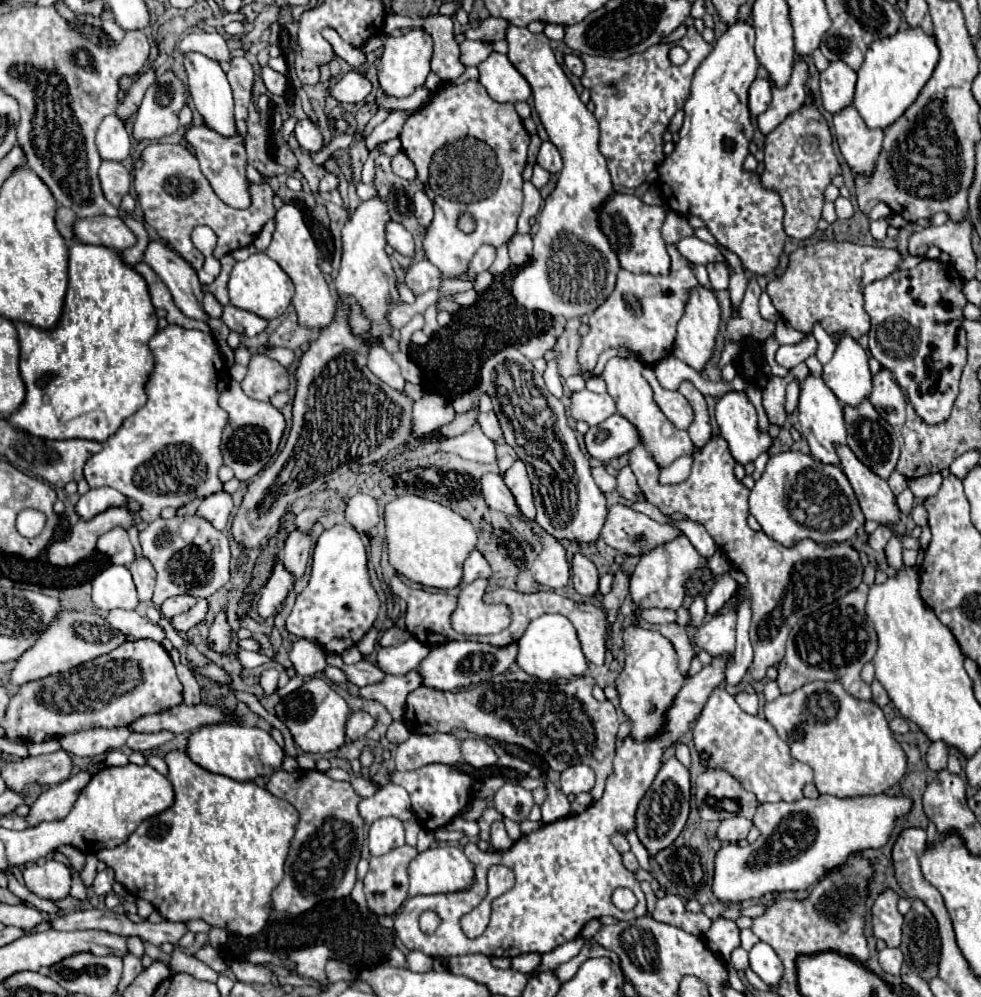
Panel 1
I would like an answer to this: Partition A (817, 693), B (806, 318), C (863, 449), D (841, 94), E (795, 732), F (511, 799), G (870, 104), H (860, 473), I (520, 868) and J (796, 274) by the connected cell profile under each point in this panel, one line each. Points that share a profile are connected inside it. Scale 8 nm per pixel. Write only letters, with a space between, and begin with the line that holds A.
A E
B J
C
D
F
G
H
I

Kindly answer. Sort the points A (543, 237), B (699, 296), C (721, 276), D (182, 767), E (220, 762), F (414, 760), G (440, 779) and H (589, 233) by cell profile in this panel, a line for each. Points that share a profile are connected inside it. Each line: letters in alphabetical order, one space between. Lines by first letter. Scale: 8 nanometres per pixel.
A H
B
C
D
E
F
G

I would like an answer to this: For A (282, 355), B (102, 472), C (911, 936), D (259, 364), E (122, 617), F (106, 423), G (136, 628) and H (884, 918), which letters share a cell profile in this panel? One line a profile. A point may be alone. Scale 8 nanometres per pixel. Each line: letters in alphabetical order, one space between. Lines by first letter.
A
B
C
D
E G
F
H

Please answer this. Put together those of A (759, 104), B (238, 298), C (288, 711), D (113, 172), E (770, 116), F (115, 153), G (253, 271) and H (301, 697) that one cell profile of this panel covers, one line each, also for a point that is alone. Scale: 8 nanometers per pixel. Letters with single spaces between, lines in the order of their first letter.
A
B G
C H
D
E
F

